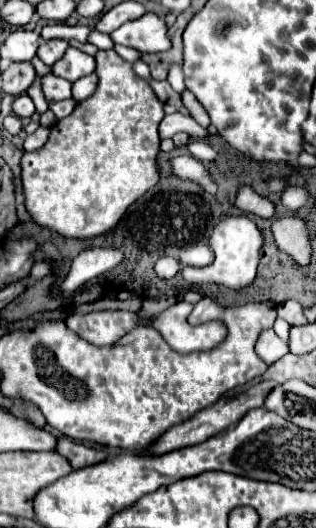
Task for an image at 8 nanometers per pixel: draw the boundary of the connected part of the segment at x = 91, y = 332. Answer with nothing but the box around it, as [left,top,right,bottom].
[66,311,136,345]

